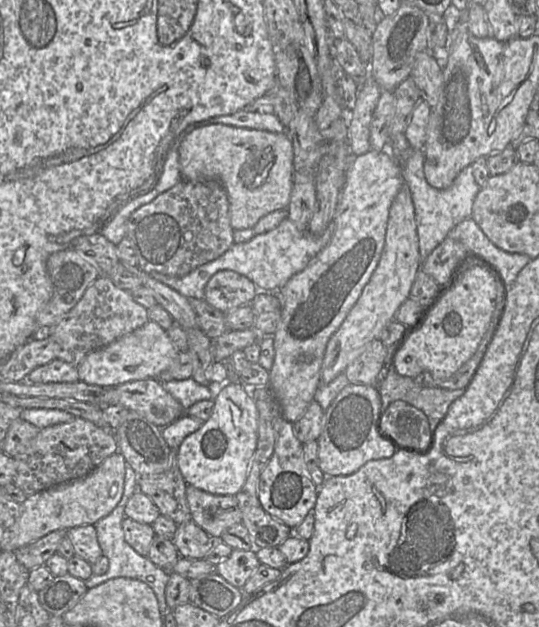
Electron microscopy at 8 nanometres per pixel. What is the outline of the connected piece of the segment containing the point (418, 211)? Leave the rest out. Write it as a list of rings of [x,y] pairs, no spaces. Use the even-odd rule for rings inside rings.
[[[410,148],[405,157],[397,159],[402,166],[404,186],[409,189],[412,196],[419,238],[419,252],[423,262],[457,224],[471,218],[473,203],[481,187],[474,178],[471,166],[464,168],[450,187],[442,190],[432,187],[424,175],[424,153],[421,149]]]

